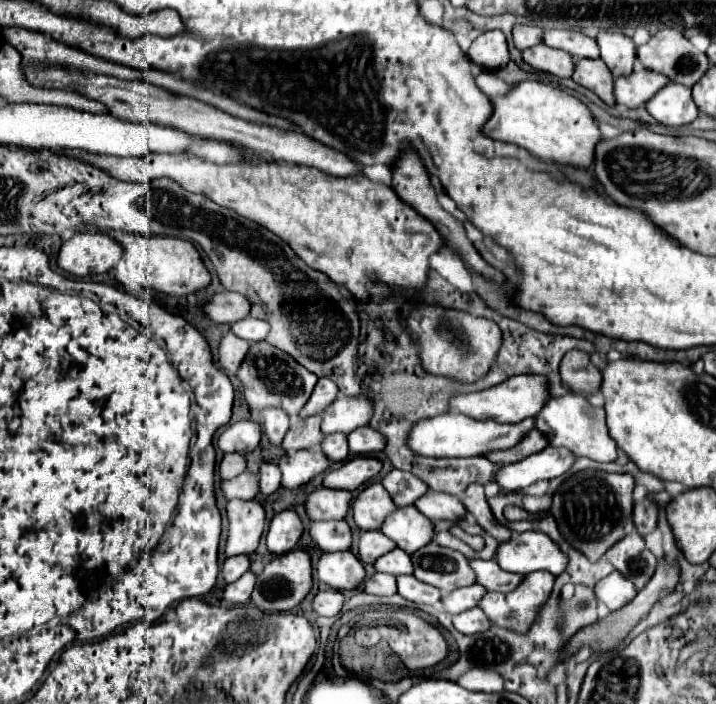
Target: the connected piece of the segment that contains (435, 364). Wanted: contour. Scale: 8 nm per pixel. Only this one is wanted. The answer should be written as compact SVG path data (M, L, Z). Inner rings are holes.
M416 305L404 319L412 337L420 343L422 365L434 375L446 375L458 381L480 379L494 361L500 347L500 327L484 317L474 317L464 311Z

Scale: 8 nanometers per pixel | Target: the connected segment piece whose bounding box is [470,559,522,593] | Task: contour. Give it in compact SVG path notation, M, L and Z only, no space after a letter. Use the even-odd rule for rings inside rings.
M472 559L470 561L470 567L472 571L476 573L476 581L486 587L488 591L512 591L516 585L518 585L518 579L522 575L518 573L508 573L508 571L502 571L494 559L490 561L482 561L482 559Z

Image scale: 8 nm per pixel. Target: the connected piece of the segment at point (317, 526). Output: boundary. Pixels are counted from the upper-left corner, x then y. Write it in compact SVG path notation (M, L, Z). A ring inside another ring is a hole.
M342 519L310 521L308 533L322 551L348 551L352 545L350 527Z

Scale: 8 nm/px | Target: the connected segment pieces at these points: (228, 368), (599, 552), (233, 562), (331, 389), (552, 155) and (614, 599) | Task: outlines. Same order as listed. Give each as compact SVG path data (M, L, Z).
M226 333L218 345L218 365L220 369L224 369L226 373L236 373L238 371L238 363L242 363L246 351L248 351L250 343L238 339L234 333Z
M584 469L570 475L552 495L550 513L558 523L560 535L590 561L598 561L618 539L634 531L632 523L632 475Z
M246 555L240 557L228 557L222 565L222 577L226 583L234 583L236 579L240 579L246 571L250 569L250 559Z
M320 377L318 383L316 383L316 387L314 387L312 397L310 397L308 403L302 407L300 417L310 417L310 415L322 413L336 397L338 397L338 387L336 387L336 383L330 381L330 379L326 379L326 377Z
M524 79L518 81L516 85L512 85L508 89L506 95L502 97L490 97L492 101L492 115L490 119L484 123L482 133L488 135L490 139L498 139L498 141L506 141L506 143L514 143L518 147L526 147L526 151L542 161L556 161L556 163L570 163L574 167L590 167L592 159L594 159L594 147L596 143L602 139L600 131L592 119L590 109L578 101L576 97L554 89L552 85L540 83L540 81L532 81L532 79Z
M612 571L608 577L604 577L596 585L594 591L596 591L596 599L602 601L602 603L606 603L606 607L610 611L624 607L638 593L638 589L634 587L634 583L630 583L620 571Z

